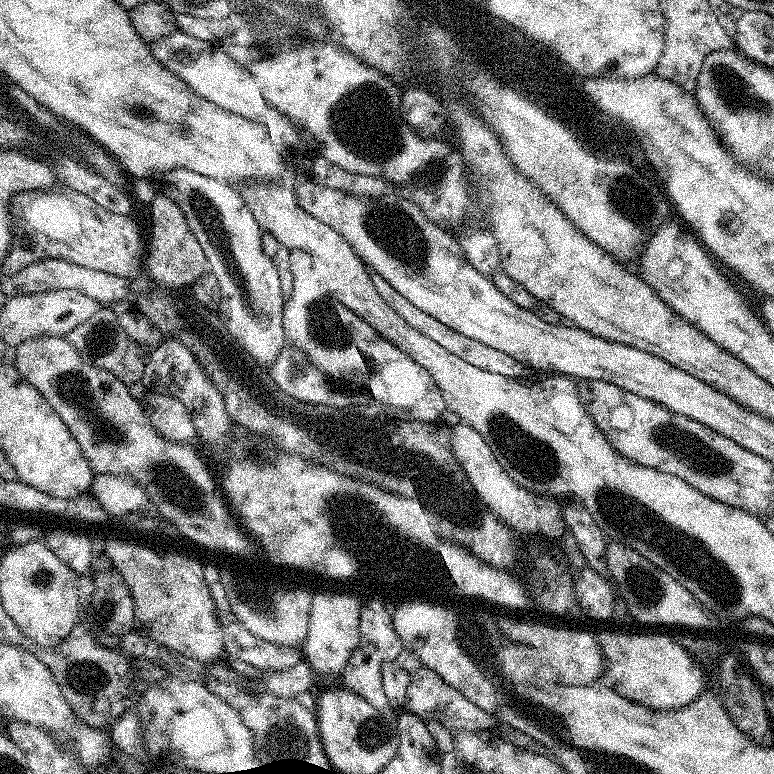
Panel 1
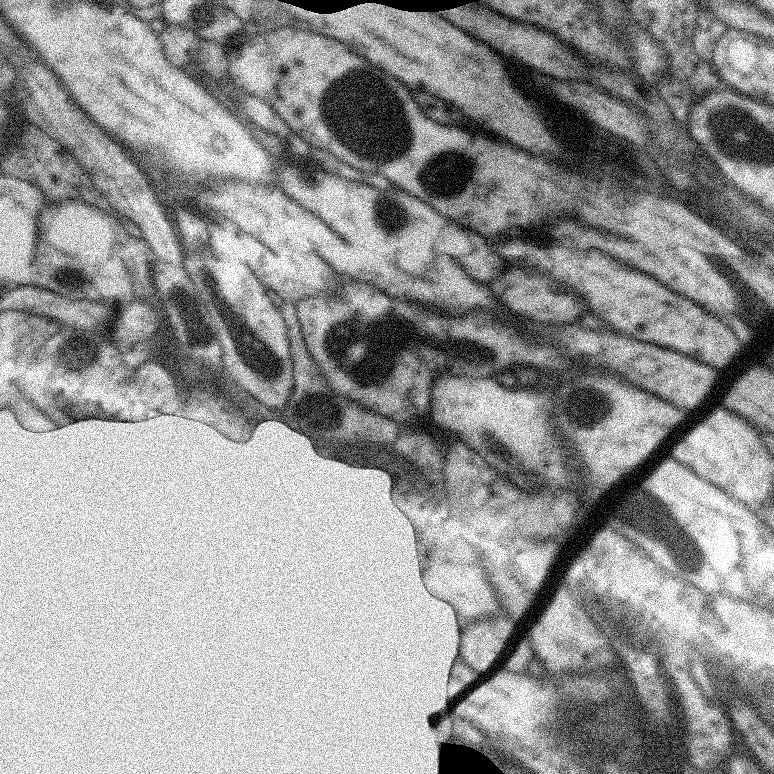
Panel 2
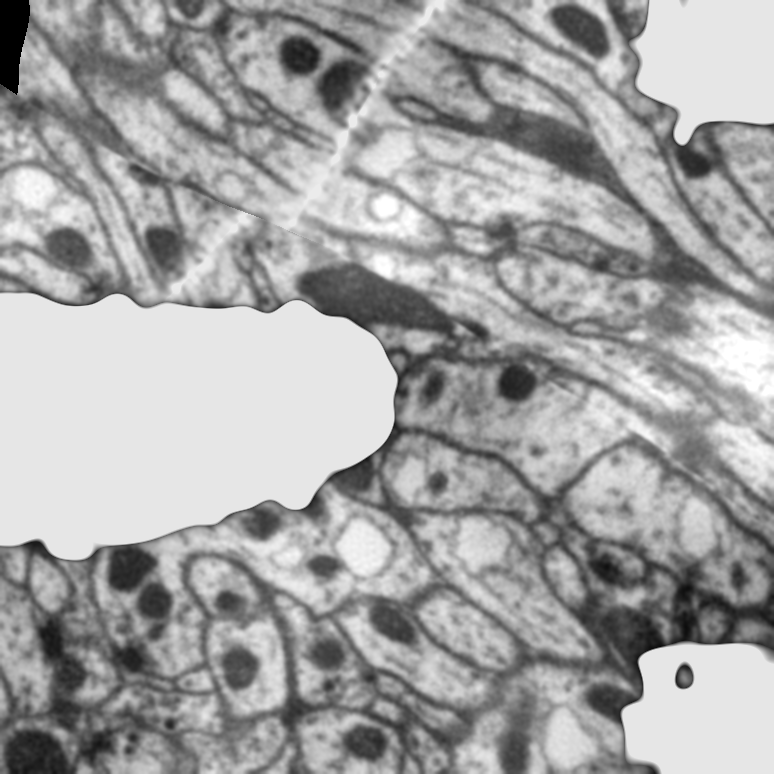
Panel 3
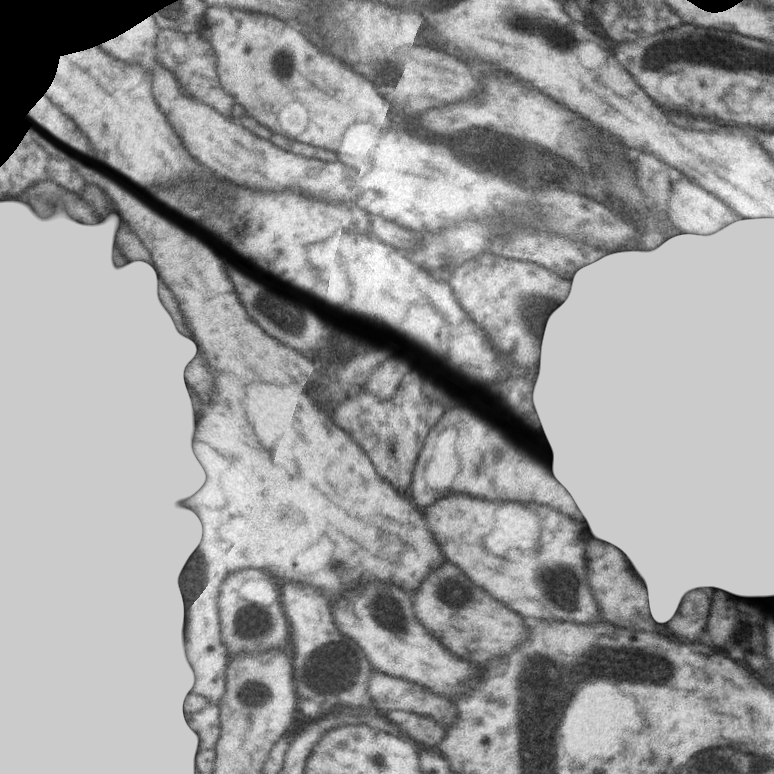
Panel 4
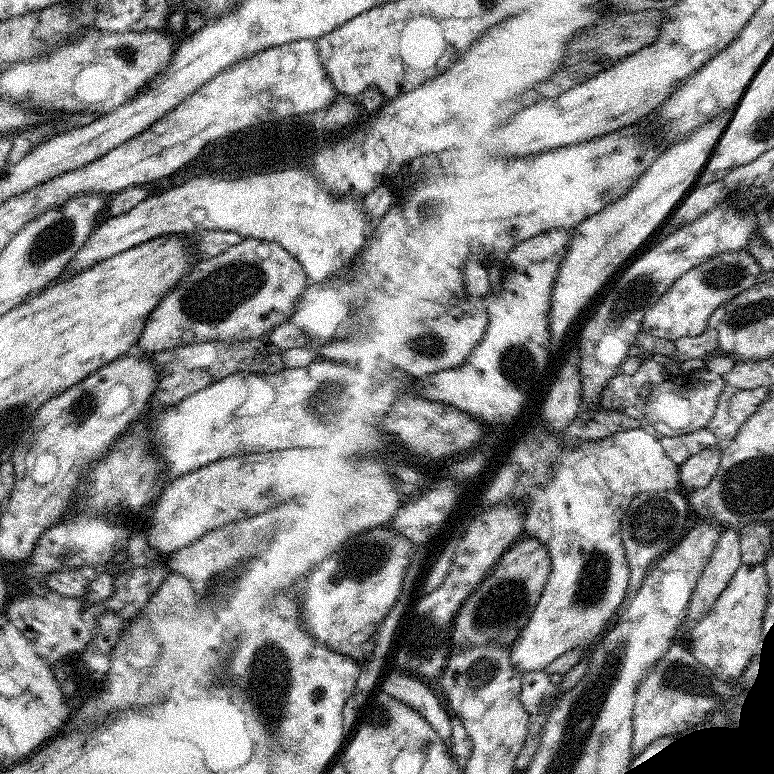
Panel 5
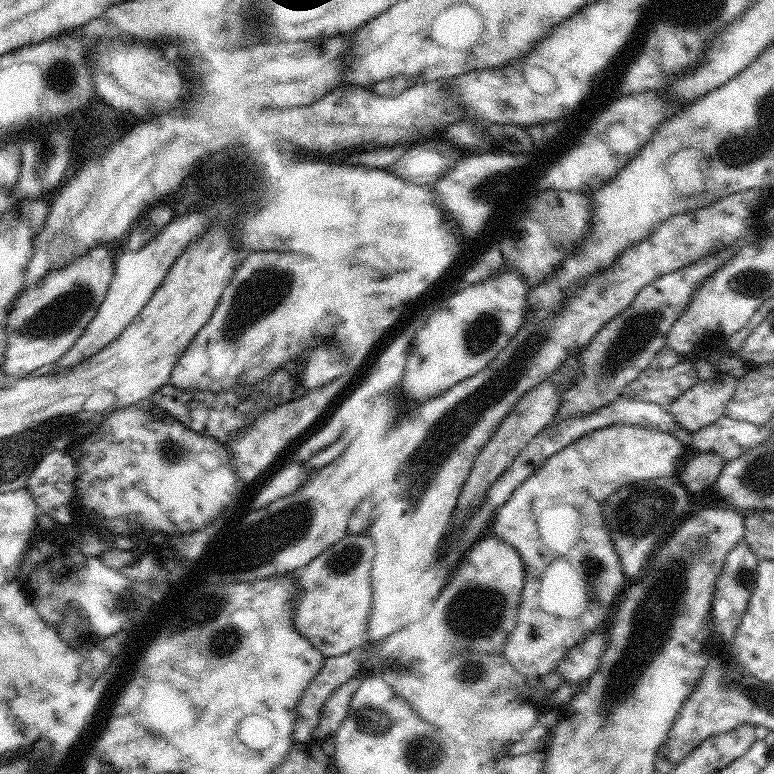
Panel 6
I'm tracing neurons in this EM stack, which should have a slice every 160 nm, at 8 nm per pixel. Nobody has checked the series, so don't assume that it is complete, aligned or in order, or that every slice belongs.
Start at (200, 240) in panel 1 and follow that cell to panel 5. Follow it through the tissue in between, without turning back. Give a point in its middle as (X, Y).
(509, 372)

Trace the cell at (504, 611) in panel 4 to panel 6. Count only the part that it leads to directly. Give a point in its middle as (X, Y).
(336, 602)

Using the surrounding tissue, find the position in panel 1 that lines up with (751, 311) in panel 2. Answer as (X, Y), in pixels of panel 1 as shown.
(732, 316)

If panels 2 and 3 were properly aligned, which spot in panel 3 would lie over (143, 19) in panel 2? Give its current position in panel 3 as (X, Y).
(144, 5)

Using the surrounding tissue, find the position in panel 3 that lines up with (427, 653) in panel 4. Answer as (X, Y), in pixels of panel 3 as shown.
(406, 643)

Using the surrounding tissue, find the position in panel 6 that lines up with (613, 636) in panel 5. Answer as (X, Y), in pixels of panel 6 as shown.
(628, 635)

